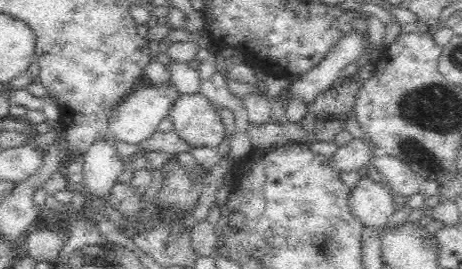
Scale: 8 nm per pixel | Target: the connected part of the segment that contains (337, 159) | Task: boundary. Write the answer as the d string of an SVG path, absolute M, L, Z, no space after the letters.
M354 137L346 145L339 147L338 151L334 153L334 157L328 159L328 163L338 173L342 170L349 172L368 166L371 158L372 151L370 151L368 141L364 137L360 137L360 139Z

